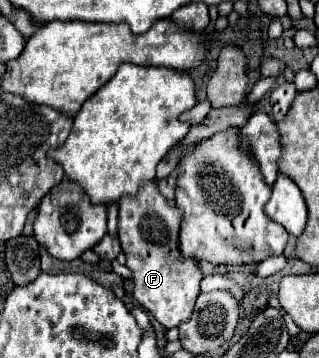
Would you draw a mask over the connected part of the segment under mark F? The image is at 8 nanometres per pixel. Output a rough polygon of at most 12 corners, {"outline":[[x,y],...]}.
{"outline":[[151,180],[119,200],[133,300],[163,328],[193,314],[201,266]]}

